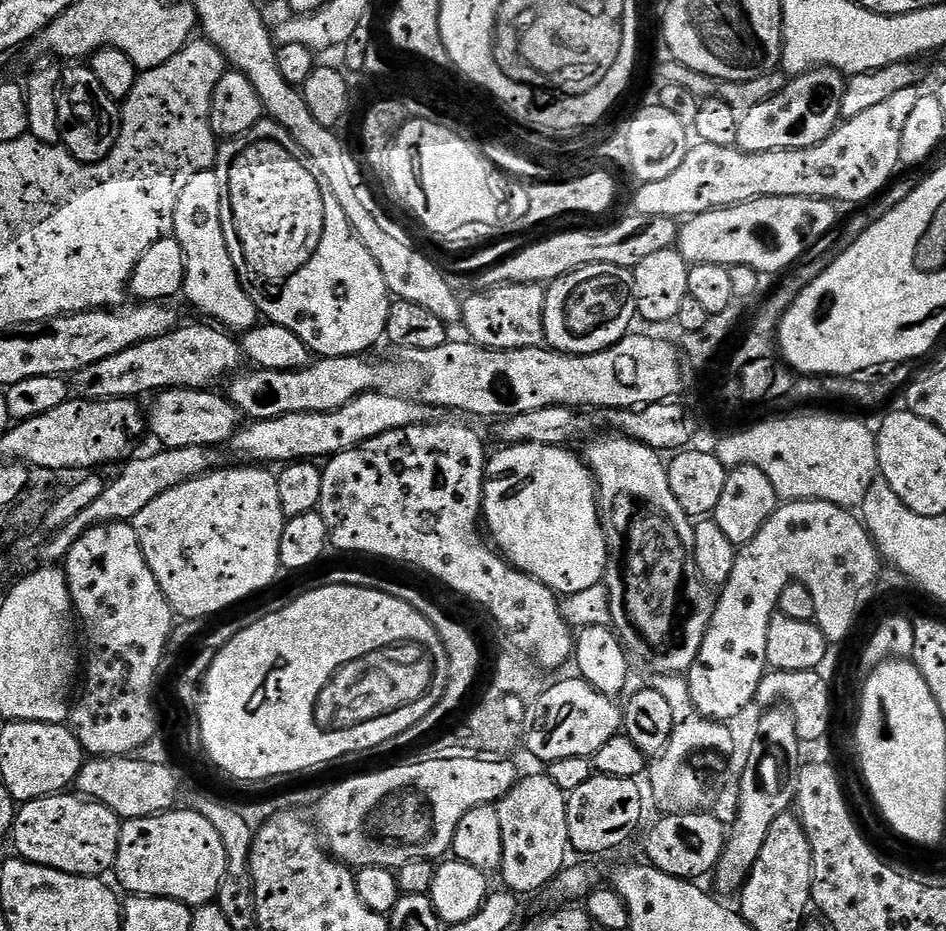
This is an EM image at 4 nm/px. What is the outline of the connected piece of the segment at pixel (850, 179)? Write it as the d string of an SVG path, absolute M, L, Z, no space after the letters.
M919 87L901 90L893 94L887 102L858 114L858 118L844 120L825 138L821 144L809 148L790 148L783 152L744 152L735 146L714 146L696 142L689 147L682 166L667 178L658 182L643 182L636 192L635 215L650 218L691 218L703 212L713 212L715 208L729 208L731 204L745 204L747 200L757 200L760 196L813 196L816 200L830 200L844 204L860 204L871 196L876 196L888 184L888 179L901 167L900 147L902 130L914 111L914 105L922 95Z

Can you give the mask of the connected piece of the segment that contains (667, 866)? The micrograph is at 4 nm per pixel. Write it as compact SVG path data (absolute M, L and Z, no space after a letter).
M708 810L674 812L659 817L661 820L648 832L644 840L647 863L679 880L699 881L699 876L715 873L716 864L724 853L726 824Z

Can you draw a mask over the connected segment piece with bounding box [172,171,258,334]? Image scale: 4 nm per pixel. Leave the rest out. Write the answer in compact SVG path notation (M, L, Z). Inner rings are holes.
M215 171L194 174L194 179L183 188L178 197L178 207L174 209L172 230L186 260L183 299L188 299L204 315L201 317L225 329L243 334L256 327L256 304L242 286L238 270L234 270L234 262L226 246L226 234L222 234L222 190Z

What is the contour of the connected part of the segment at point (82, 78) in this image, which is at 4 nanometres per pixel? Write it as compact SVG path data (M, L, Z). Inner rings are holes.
M68 66L60 78L60 101L58 102L58 122L60 123L60 144L69 154L84 164L97 164L118 142L121 109L117 101L102 90L98 78L94 78L91 67Z

